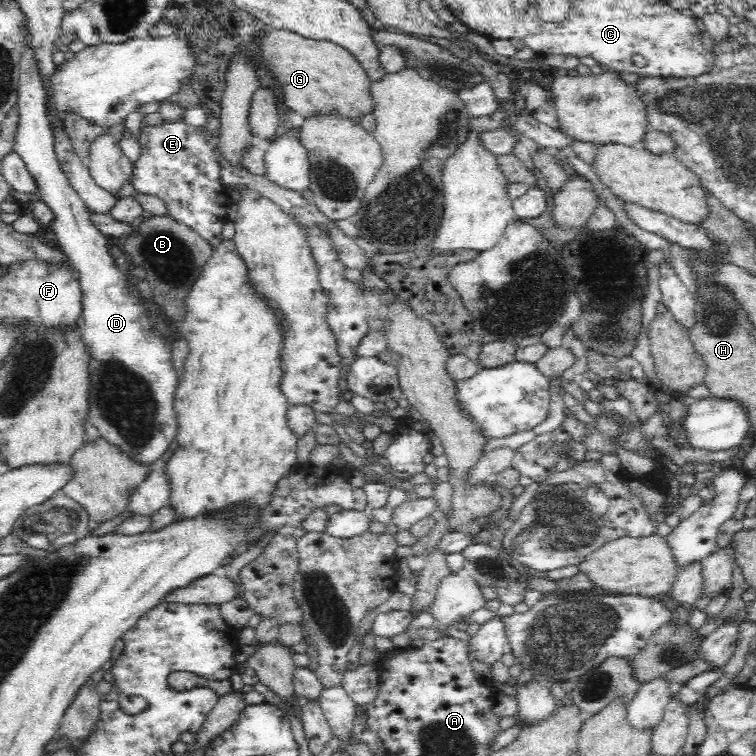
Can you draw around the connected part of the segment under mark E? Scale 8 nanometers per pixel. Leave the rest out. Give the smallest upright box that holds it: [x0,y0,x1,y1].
[127,120,229,251]

